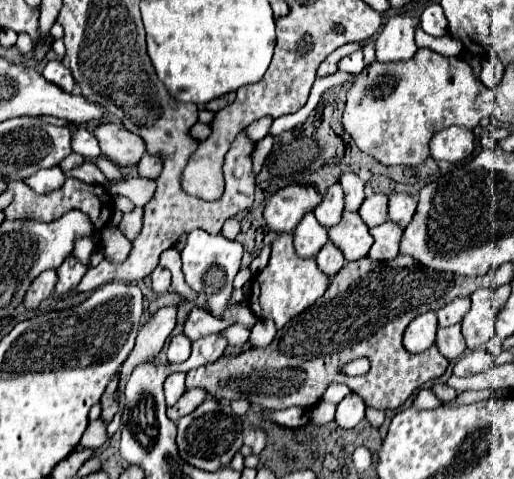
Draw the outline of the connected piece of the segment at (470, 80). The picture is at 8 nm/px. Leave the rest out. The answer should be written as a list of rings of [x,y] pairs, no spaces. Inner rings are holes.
[[[418,49],[418,53],[400,63],[380,63],[364,67],[360,75],[356,75],[354,83],[348,89],[348,99],[344,105],[342,125],[344,131],[352,137],[356,147],[368,155],[372,155],[382,165],[420,165],[428,155],[428,141],[438,129],[460,125],[466,129],[474,129],[480,119],[490,117],[496,107],[494,93],[486,89],[478,79],[474,79],[472,67],[458,57],[444,57],[430,49]]]

